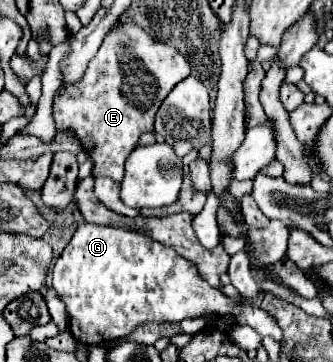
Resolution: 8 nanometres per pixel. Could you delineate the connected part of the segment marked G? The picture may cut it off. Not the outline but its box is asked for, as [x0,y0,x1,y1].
[52,223,282,345]

